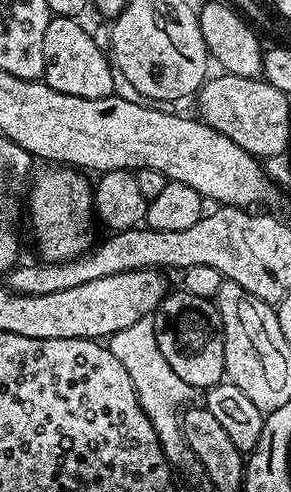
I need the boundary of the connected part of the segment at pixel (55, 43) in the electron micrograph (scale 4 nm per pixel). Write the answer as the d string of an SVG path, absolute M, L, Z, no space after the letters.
M51 17L48 32L44 32L44 80L68 96L109 98L114 94L111 59L80 22L77 17Z

